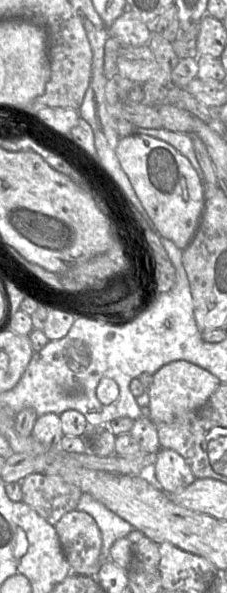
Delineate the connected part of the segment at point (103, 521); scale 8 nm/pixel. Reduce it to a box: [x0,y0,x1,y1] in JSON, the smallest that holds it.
[76,493,134,565]

